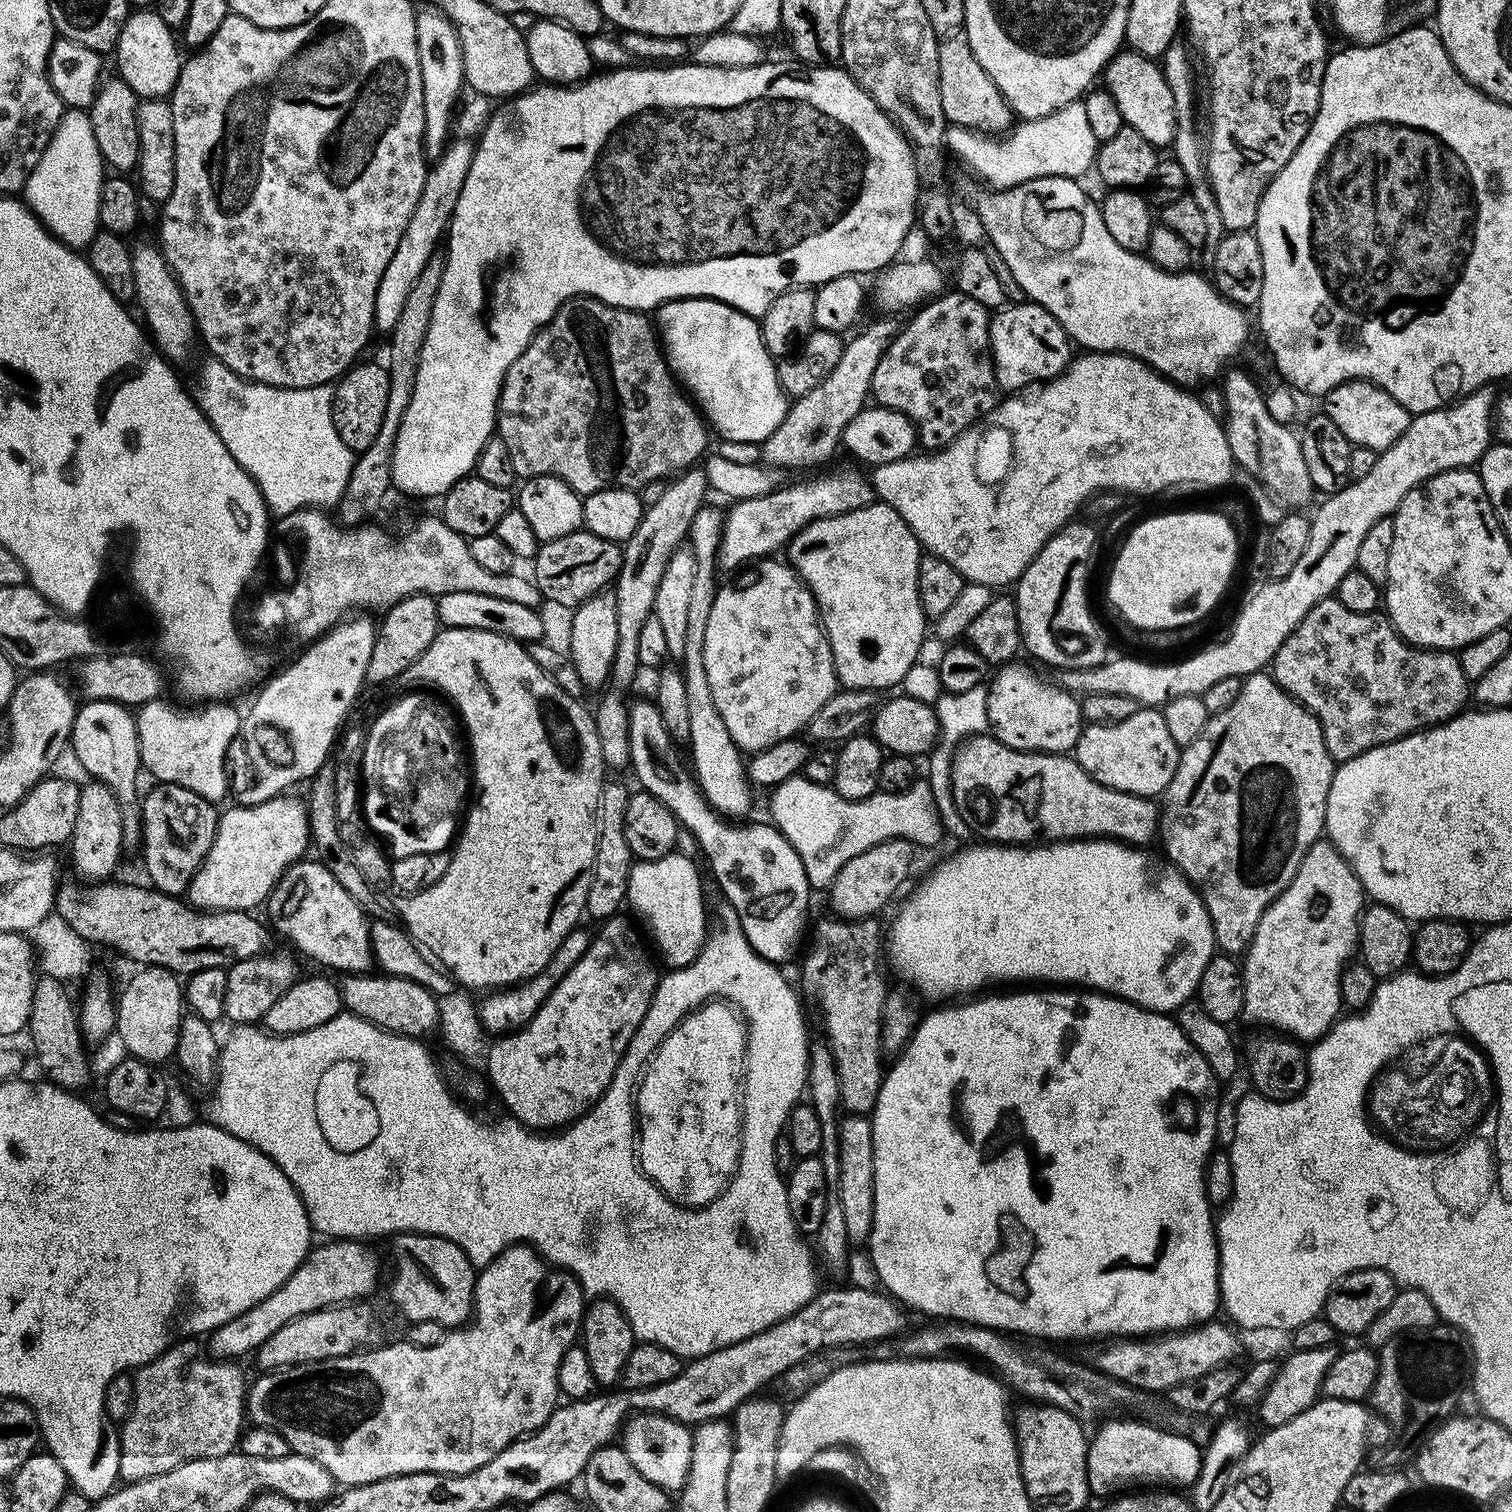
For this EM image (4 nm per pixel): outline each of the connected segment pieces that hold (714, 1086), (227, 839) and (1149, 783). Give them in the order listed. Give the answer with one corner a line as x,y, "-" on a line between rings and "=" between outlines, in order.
713,998
689,1012
684,1021
658,1046
656,1053
644,1066
644,1075
634,1089
634,1107
638,1121
638,1167
649,1176
664,1195
675,1204
687,1208
707,1208
712,1201
724,1193
740,1161
740,1135
744,1133
744,1113
742,1111
742,1081
744,1066
748,1058
748,1025
733,1005
720,998
=
281,794
261,804
228,808
219,813
214,846
194,874
186,893
191,907
206,912
246,912
263,905
291,864
305,859
308,839
314,833
308,825
308,809
292,797
=
1142,706
1130,718
1113,724
1088,724
1078,738
1074,749
1074,758
1099,784
1113,788
1119,792
1128,792
1131,796
1159,797
1170,786
1170,778
1174,778
1174,770
1178,770
1181,745
1170,738
1170,730
1166,726
1163,711
1156,706

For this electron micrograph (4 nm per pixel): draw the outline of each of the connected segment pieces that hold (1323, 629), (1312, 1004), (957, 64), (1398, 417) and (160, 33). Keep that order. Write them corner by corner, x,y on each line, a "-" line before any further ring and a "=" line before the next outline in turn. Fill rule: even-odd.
1329,598
1318,602
1306,614
1306,618
1302,618
1302,622
1298,622
1298,626
1286,638
1286,642
1282,642
1282,646
1276,652
1276,659
1270,665
1271,675
1274,677
1276,684
1290,691
1309,712
1318,717
1322,726
1322,734
1326,742
1326,750
1332,755
1333,761
1343,762
1353,760
1354,757
1360,756
1363,752
1368,752
1372,748
1377,748
1383,744
1389,744
1395,740
1400,740
1403,736
1411,736
1412,733
1431,728
1437,724
1443,724
1446,720
1444,716
1444,672
1448,675
1448,680
1452,684
1461,683
1462,666
1460,665
1459,655
1455,651
1440,650
1424,650
1411,645
1408,641
1401,638
1396,633
1396,627
1393,626
1387,615
1381,614
1379,611
1358,613
1354,610
1346,610
1346,606
1342,606
1342,602
1335,598
=
1317,840
1302,858
1290,886
1262,914
1252,943
1246,949
1242,960
1243,1015
1297,1042
1321,1040
1342,1012
1340,979
1360,943
1360,913
1365,907
1365,890
1347,858
1331,840
=
948,34
939,41
938,50
938,94
942,94
942,110
945,121
949,125
970,128
976,132
987,134
1004,134
1013,127
1014,113
1012,107
1004,100
1004,95
994,86
990,74
982,70
982,62
974,58
974,50
970,50
968,37
963,34
=
1347,380
1344,384
1334,386
1322,397
1323,415
1346,434
1346,438
1357,448
1369,448
1377,454
1385,452
1402,434
1412,421
1413,413
1408,412
1386,390
1367,380
=
136,10
129,15
126,23
122,26
120,37
114,49
114,57
116,56
116,68
119,79
126,81
130,86
130,90
134,90
137,96
144,100
158,100
161,98
171,97
174,86
180,77
180,69
182,67
182,55
176,49
176,40
173,29
166,26
166,22
162,22
162,18
158,18
158,14
154,10

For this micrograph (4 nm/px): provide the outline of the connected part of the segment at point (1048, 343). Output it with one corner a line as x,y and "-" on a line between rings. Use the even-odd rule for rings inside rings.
1023,302
1016,306
1011,305
997,311
990,321
990,347
992,361
996,371
996,387
1005,393
1016,394
1027,384
1039,385
1041,382
1053,380
1055,376
1064,373
1065,368
1071,363
1074,352
1071,352
1072,342
1069,340
1064,327
1044,307
1031,302

